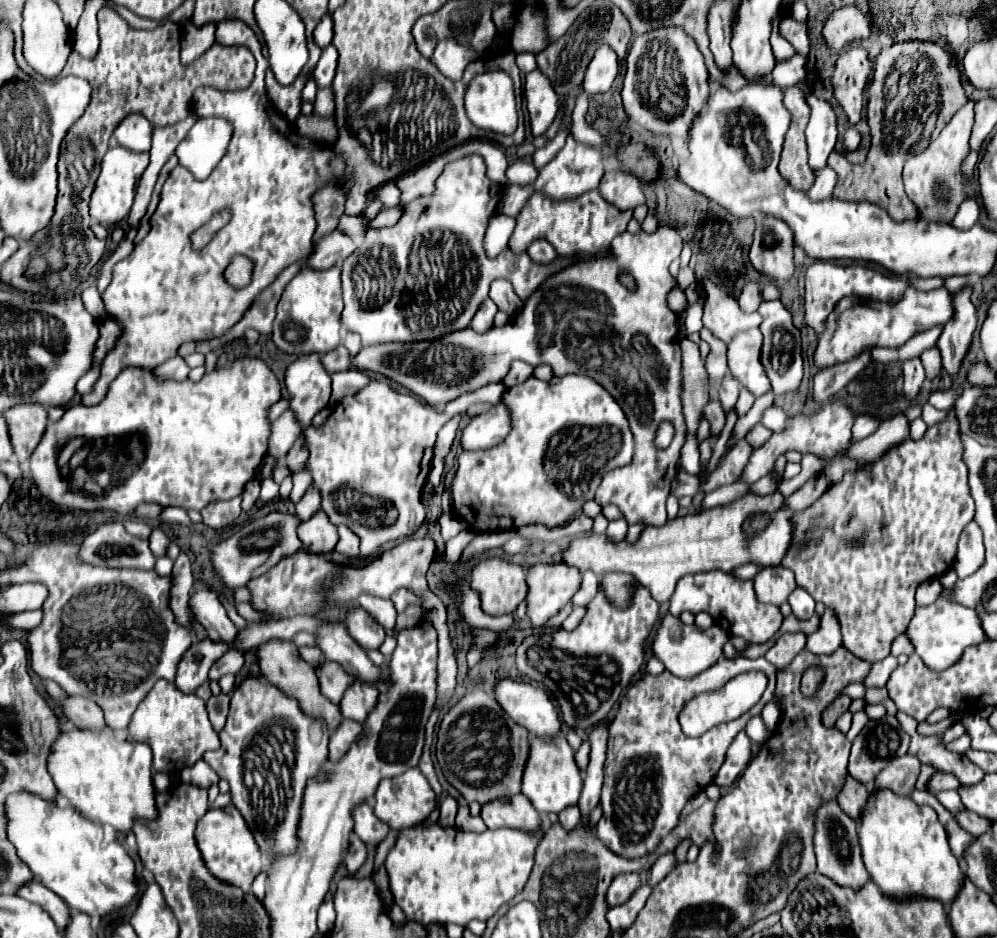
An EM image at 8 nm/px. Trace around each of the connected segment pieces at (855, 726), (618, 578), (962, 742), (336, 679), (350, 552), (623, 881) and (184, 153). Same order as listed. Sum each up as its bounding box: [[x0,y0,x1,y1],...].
[[846,711,868,741],[600,573,636,609],[948,735,970,753],[318,661,354,703],[336,525,360,557],[608,873,642,907],[176,119,232,179]]

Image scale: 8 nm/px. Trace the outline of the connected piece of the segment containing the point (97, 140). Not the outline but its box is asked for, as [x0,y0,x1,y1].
[48,7,256,277]

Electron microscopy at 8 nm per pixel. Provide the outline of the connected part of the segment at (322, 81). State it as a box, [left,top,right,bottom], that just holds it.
[312,45,338,89]

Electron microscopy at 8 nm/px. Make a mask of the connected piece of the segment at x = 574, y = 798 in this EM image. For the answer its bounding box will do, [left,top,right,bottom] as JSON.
[522,735,582,813]

